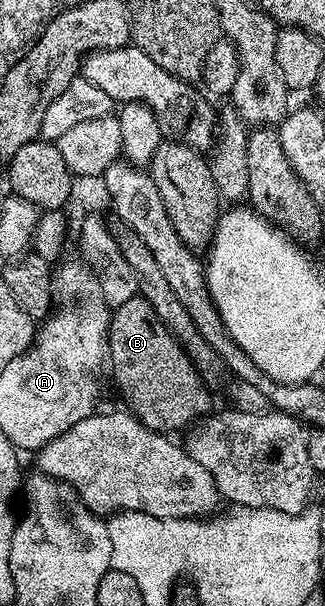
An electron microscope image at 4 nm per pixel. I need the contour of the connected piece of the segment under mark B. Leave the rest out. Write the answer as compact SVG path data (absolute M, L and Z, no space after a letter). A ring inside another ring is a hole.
M141 294L113 309L108 337L108 360L109 363L114 363L114 376L122 383L122 396L127 404L125 407L153 432L175 434L174 432L180 431L181 428L189 429L211 411L211 389L202 383L196 366L190 360L190 355L182 349L180 341L170 333L156 314L156 310Z

